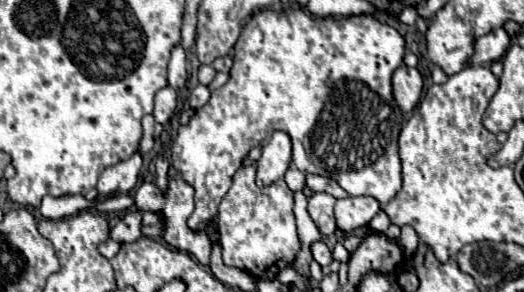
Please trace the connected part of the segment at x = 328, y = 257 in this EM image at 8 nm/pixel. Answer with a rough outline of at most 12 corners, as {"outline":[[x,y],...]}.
{"outline":[[325,242],[313,244],[313,258],[327,266],[333,260]]}

